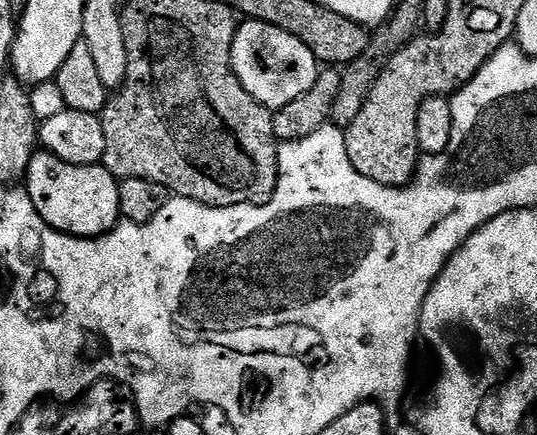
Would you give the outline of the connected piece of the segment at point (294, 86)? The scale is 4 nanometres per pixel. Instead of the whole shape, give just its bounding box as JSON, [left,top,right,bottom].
[232,19,318,109]

